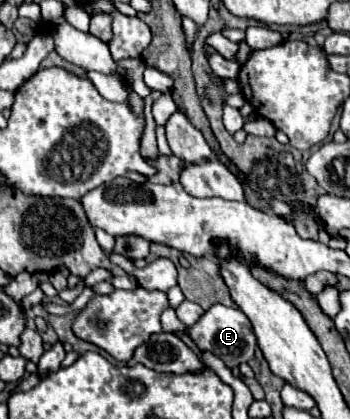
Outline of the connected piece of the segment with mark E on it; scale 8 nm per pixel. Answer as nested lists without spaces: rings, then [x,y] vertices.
[[[211,305],[197,323],[189,325],[185,329],[185,333],[189,335],[189,339],[195,343],[195,347],[199,351],[207,351],[207,353],[213,353],[215,357],[219,357],[225,367],[233,369],[233,367],[239,367],[241,363],[247,363],[253,353],[255,353],[255,347],[257,347],[257,339],[251,331],[251,323],[249,319],[245,317],[243,311],[235,309],[235,307],[225,307],[225,305]]]

